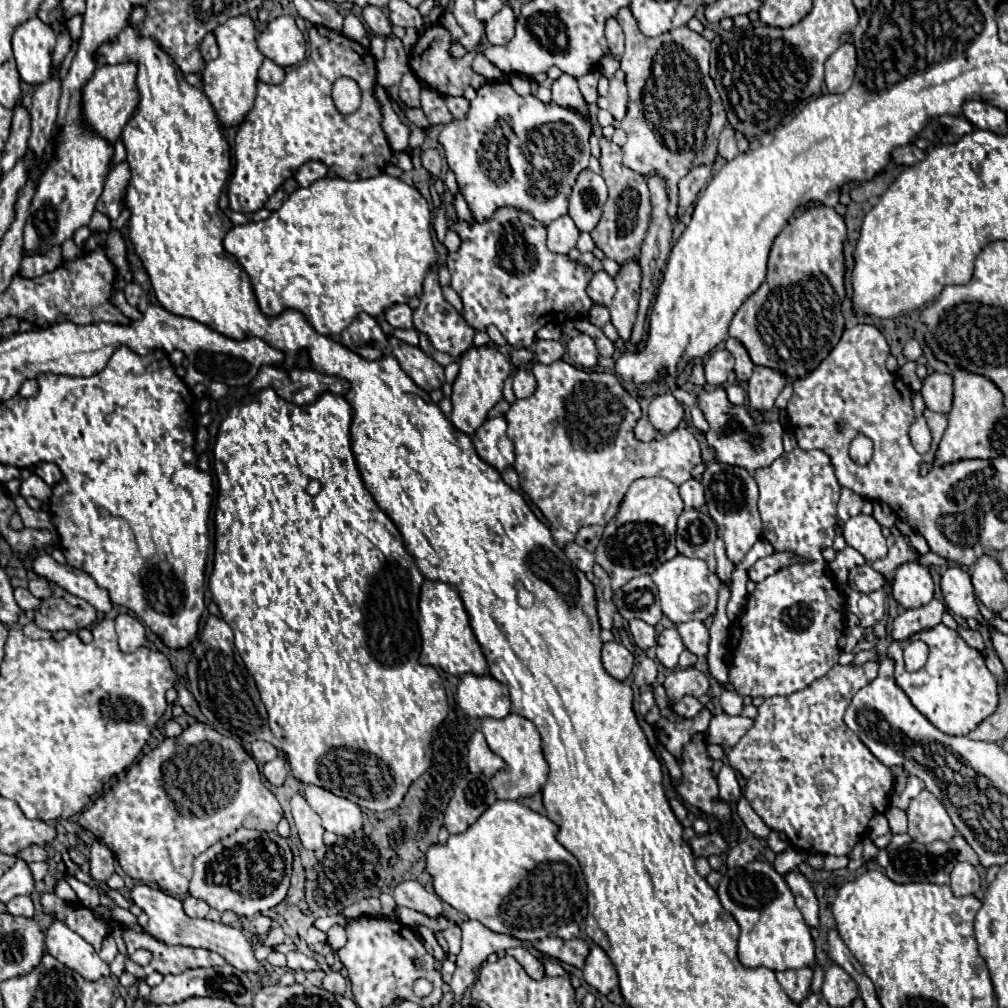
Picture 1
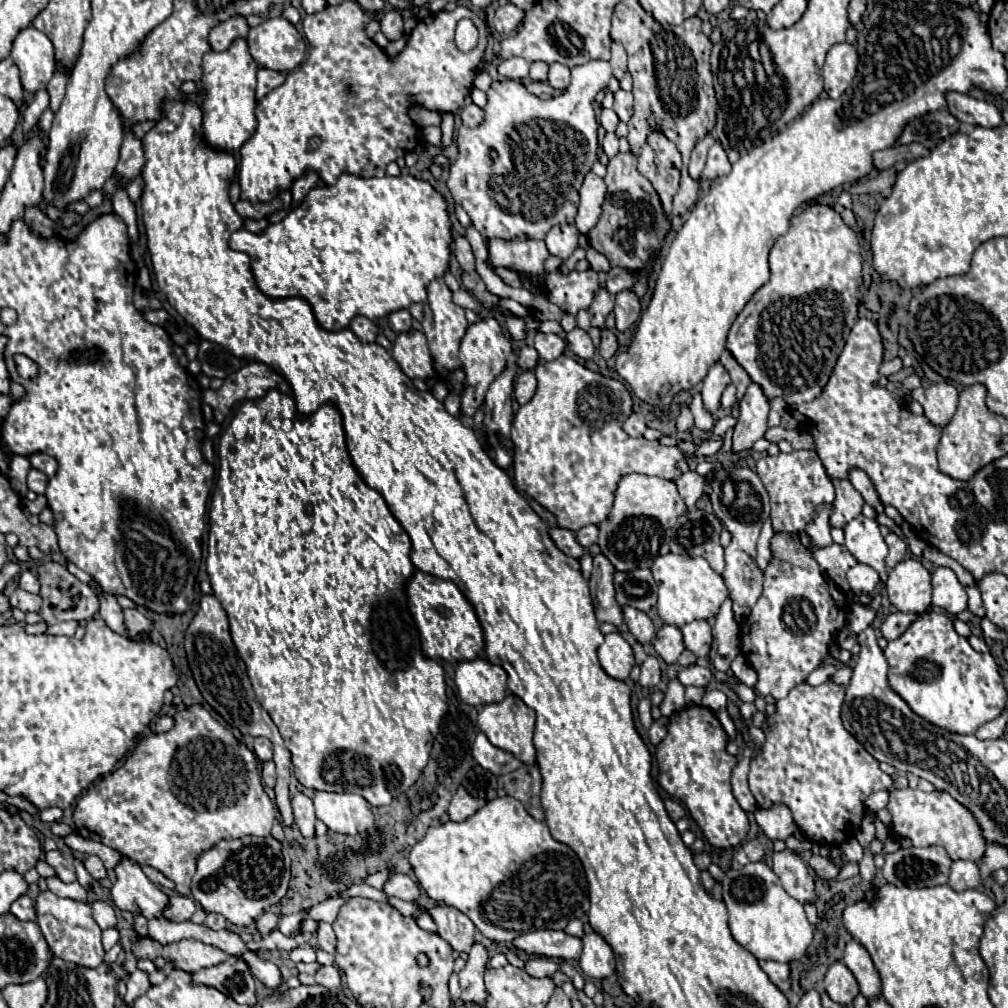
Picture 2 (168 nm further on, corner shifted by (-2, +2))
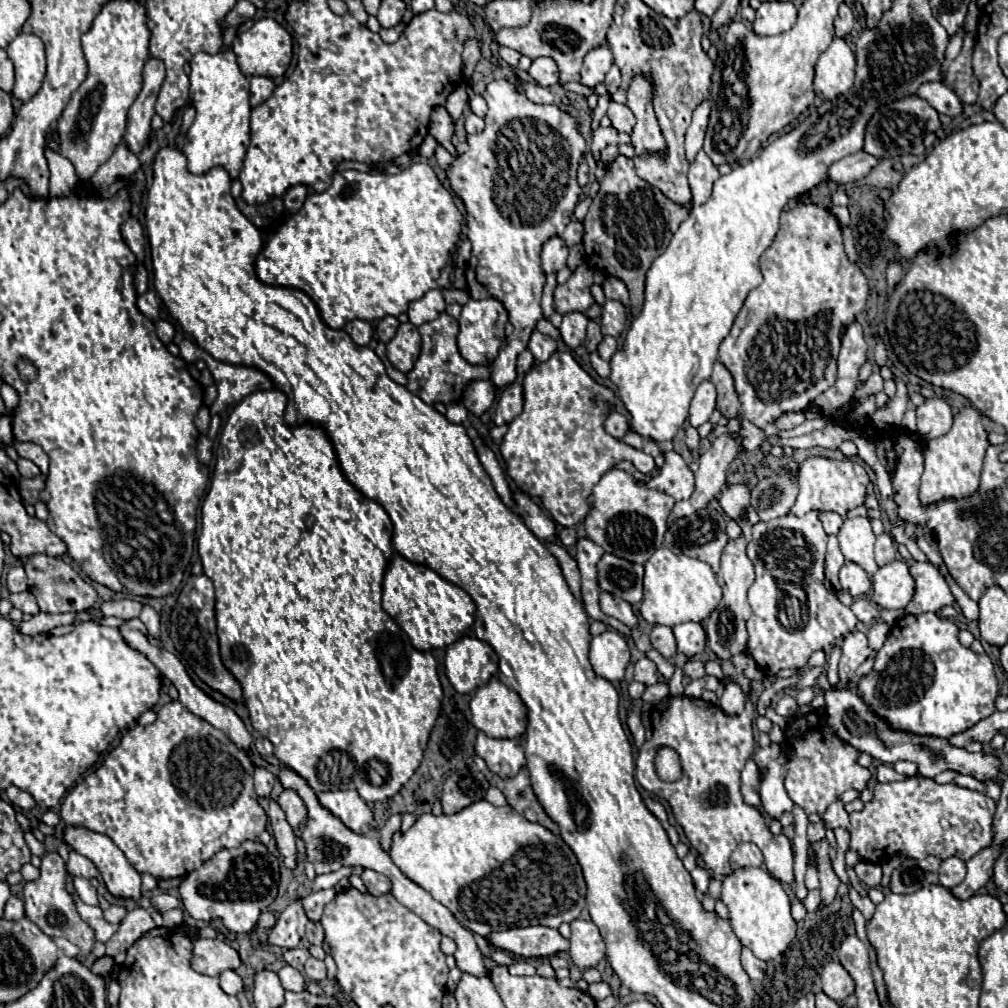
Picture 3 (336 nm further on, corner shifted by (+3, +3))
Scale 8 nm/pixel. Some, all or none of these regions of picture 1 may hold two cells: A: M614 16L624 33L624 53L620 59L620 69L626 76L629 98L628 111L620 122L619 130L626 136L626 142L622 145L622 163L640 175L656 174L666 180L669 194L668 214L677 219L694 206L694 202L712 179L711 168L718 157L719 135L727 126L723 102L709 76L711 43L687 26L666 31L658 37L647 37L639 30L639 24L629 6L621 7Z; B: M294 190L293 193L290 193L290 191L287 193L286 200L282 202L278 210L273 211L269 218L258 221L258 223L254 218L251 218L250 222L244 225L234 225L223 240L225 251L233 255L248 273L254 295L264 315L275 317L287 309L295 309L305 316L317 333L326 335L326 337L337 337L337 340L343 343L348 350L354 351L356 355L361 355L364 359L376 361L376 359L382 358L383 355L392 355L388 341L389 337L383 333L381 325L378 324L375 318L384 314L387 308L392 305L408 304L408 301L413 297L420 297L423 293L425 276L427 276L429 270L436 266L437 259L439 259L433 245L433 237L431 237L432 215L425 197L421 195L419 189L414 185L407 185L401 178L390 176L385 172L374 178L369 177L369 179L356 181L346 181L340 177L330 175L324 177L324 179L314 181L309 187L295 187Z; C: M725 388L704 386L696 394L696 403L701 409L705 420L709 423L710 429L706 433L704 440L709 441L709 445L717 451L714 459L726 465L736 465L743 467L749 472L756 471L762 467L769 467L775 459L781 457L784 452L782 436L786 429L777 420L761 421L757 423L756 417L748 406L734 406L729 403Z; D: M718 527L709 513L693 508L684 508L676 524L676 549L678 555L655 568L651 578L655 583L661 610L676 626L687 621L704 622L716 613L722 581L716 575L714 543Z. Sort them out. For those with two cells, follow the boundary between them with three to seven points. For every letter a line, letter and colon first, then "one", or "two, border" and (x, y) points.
A: two, border (711, 165), (704, 163), (693, 166), (678, 181), (678, 216)
B: two, border (374, 318), (367, 312), (362, 311), (336, 336)
C: one
D: two, border (678, 554), (701, 558), (707, 564), (707, 567), (715, 572)

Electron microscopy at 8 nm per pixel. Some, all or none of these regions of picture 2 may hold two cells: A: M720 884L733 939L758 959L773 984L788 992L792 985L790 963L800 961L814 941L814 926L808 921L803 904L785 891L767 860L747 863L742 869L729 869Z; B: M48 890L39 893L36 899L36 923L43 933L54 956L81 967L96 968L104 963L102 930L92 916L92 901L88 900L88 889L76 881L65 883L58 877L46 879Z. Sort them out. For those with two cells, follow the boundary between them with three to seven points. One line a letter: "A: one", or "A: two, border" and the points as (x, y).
A: two, border (759, 961), (770, 959), (789, 964)
B: two, border (47, 890), (51, 890), (59, 896), (81, 901), (87, 900)

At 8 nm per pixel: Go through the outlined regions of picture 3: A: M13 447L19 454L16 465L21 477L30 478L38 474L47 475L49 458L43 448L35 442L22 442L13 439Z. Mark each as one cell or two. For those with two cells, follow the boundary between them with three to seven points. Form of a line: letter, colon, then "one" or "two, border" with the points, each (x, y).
A: two, border (19, 457), (27, 457), (41, 472)

